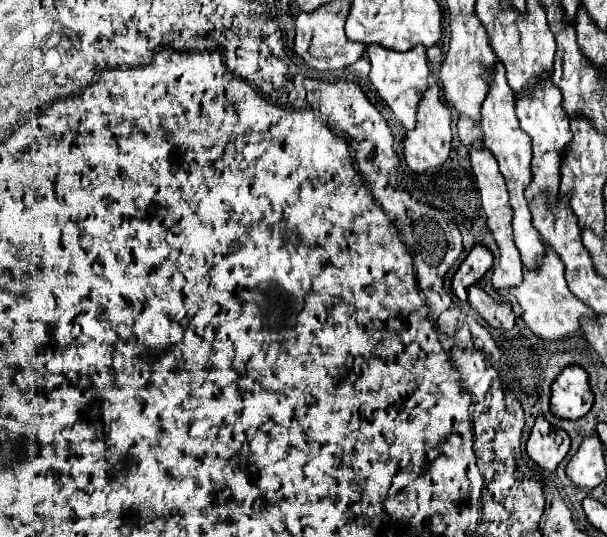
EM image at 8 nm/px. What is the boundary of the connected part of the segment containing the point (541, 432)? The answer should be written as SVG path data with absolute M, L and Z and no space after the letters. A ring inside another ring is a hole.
M544 416L536 418L532 434L526 444L528 456L542 468L554 472L570 450L570 438L564 430L554 428ZM556 436L562 436L562 444L556 444Z

